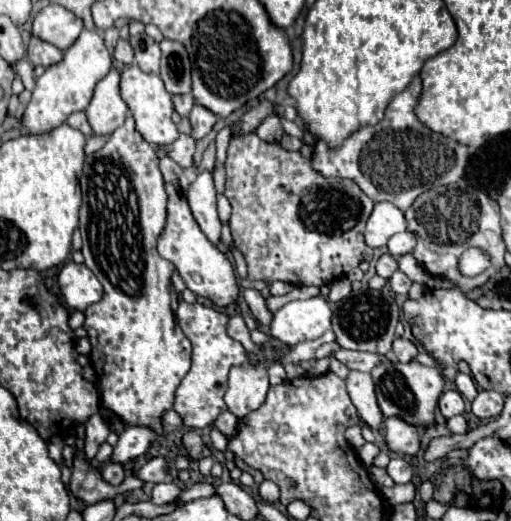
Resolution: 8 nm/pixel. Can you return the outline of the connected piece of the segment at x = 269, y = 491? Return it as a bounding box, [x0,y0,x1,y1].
[259,482,279,502]

